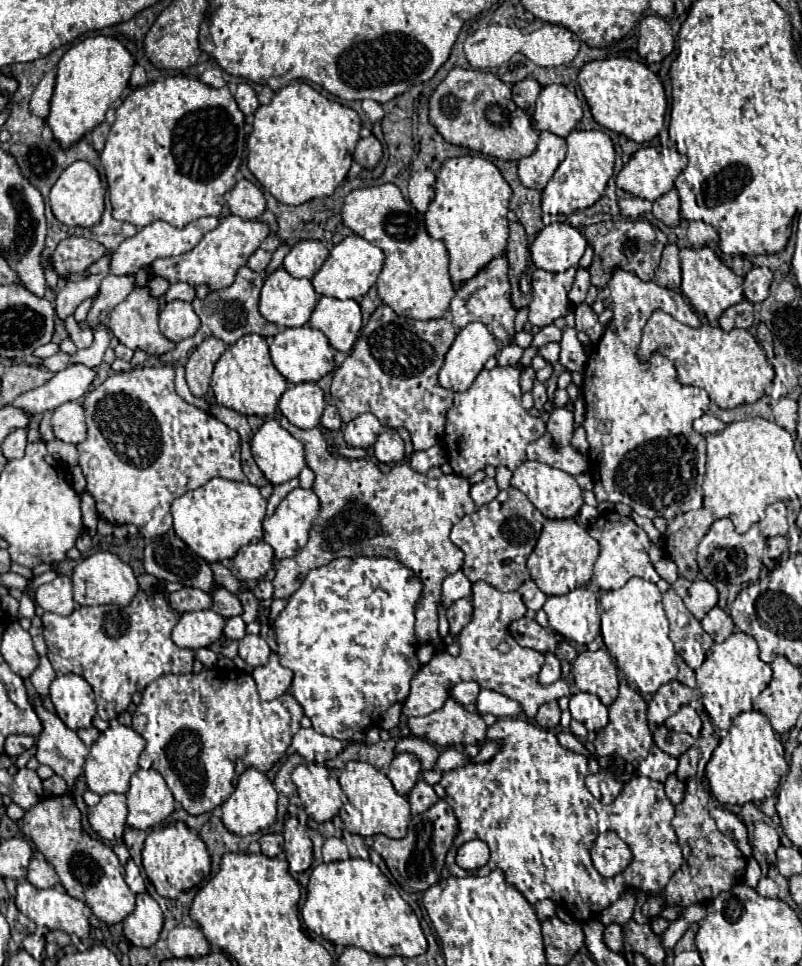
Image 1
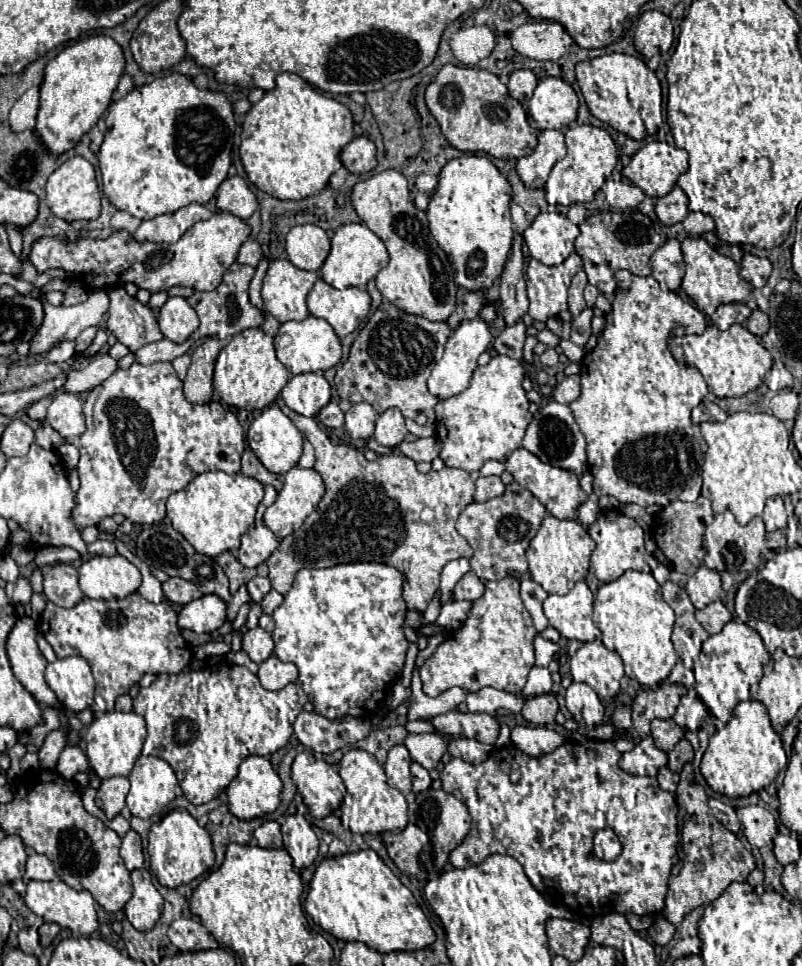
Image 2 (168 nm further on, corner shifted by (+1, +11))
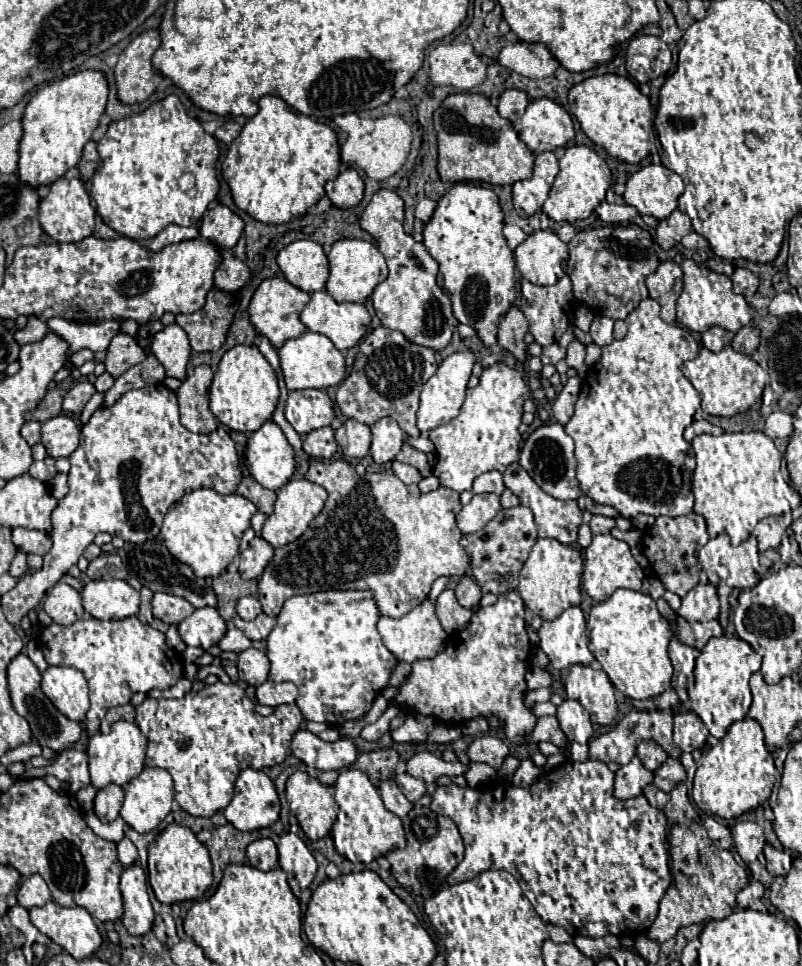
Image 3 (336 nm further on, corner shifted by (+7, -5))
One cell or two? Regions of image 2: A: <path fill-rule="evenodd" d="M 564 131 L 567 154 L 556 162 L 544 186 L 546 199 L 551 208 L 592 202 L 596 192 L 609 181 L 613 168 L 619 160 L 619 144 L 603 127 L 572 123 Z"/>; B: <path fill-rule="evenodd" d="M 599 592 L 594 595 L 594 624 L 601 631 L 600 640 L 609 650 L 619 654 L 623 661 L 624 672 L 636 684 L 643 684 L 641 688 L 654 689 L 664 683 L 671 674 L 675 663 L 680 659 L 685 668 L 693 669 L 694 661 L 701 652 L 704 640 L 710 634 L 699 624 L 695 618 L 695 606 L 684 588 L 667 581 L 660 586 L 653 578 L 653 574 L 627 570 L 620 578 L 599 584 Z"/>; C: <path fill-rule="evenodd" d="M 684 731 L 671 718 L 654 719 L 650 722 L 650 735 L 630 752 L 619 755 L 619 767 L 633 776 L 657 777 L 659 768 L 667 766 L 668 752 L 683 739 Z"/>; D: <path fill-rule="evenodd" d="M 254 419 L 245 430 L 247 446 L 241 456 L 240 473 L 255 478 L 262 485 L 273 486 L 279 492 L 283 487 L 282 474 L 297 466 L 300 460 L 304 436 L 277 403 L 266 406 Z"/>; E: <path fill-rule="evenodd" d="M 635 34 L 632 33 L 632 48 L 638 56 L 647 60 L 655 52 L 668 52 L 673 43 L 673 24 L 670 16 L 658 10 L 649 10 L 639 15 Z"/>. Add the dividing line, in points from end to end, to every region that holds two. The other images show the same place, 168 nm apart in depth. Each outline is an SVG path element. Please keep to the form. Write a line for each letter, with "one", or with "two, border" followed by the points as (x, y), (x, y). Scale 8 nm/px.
A: one
B: two, border (662, 586), (661, 595), (672, 609), (675, 617), (670, 640), (678, 658)
C: two, border (650, 734), (653, 742), (667, 753)
D: two, border (247, 445), (270, 471), (281, 475)
E: one

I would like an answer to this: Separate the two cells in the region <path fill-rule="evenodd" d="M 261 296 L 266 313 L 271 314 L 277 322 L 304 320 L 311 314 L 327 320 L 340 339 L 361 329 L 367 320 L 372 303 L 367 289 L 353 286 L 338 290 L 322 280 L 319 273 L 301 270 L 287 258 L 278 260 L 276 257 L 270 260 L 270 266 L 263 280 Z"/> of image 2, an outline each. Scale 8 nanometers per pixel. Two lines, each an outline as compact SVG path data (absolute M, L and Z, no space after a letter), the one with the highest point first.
M273 257L262 284L266 313L280 323L307 318L307 295L319 277L319 273L296 268L287 258Z
M321 277L306 299L309 314L327 320L340 339L361 329L367 320L371 303L367 289L353 286L338 290Z

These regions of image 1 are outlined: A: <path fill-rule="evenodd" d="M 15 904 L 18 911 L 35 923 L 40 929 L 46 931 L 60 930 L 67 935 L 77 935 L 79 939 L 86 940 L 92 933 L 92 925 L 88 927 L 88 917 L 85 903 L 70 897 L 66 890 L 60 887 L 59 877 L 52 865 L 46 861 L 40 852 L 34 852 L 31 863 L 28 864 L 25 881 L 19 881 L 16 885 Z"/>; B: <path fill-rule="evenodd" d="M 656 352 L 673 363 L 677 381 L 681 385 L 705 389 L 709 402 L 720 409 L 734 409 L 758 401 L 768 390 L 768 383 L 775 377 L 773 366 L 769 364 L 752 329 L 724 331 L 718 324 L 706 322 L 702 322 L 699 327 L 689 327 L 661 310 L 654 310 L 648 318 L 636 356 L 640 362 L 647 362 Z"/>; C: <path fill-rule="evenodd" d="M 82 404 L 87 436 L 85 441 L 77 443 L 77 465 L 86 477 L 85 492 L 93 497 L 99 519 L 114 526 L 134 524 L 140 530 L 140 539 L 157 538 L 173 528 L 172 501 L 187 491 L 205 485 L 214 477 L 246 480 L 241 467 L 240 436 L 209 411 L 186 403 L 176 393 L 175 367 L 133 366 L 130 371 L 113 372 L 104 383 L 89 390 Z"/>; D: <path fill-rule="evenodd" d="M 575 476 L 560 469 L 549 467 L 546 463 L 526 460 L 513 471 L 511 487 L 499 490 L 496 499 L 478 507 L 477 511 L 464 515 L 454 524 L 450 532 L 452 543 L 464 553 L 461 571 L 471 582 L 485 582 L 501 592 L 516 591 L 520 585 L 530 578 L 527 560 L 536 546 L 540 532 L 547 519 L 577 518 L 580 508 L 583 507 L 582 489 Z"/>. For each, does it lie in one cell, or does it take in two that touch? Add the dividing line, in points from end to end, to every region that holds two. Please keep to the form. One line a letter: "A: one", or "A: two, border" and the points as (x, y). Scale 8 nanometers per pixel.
A: two, border (26, 880), (39, 888), (59, 887)
B: one
C: one
D: two, border (511, 487), (515, 486), (547, 518)

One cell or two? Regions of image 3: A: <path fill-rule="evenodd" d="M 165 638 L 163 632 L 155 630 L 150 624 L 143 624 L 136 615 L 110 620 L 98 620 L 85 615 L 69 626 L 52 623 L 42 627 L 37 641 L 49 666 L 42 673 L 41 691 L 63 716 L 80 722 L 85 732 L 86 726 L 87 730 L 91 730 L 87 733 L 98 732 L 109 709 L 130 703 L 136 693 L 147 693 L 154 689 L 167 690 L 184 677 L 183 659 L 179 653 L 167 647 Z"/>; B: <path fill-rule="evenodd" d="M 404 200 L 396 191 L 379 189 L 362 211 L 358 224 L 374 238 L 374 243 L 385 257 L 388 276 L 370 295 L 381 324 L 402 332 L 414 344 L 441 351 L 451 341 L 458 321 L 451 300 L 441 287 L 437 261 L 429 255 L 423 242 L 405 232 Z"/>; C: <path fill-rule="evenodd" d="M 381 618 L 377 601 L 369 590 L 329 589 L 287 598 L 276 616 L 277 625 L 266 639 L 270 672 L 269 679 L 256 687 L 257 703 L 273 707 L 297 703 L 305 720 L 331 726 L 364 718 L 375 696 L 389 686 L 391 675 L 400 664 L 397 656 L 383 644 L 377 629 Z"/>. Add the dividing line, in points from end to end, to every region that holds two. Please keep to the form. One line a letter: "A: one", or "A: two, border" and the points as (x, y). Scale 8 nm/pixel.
A: two, border (49, 666), (74, 667), (84, 676), (87, 684), (89, 707), (82, 724)
B: one
C: two, border (269, 679), (278, 682), (290, 681), (297, 688), (296, 702)

